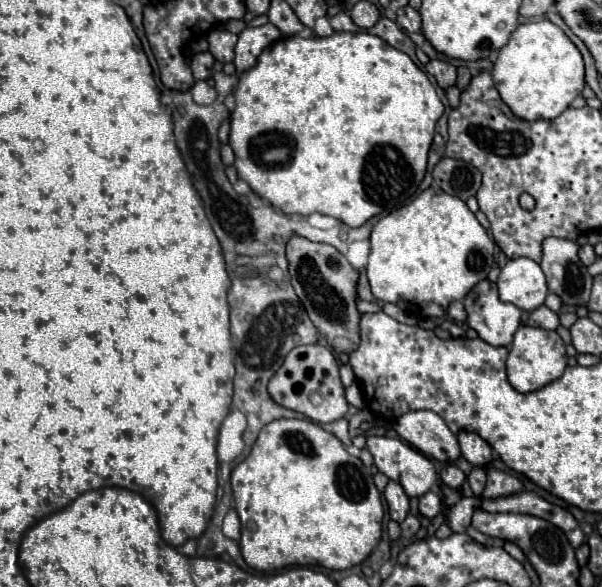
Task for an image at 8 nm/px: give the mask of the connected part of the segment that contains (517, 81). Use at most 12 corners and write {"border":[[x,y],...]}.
{"border":[[546,16],[515,28],[493,82],[523,120],[585,86],[581,52]]}

